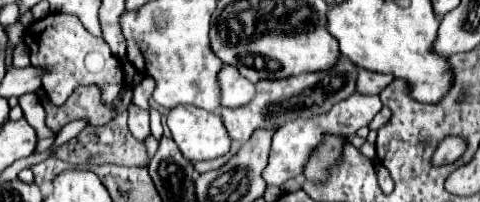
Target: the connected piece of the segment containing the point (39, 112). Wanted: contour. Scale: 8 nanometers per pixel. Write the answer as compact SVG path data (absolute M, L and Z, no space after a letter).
M25 94L25 96L19 98L19 104L21 104L23 112L25 112L27 122L35 128L37 136L39 138L51 138L53 134L45 128L45 110L43 110L39 98L35 94Z

